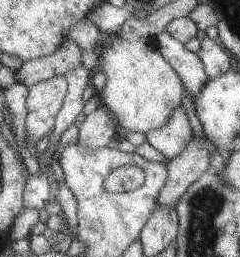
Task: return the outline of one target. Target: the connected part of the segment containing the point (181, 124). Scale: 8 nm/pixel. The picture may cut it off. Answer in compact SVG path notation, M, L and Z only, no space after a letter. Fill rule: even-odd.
M178 105L170 117L170 121L158 129L146 133L147 142L155 149L166 155L171 161L186 149L186 145L192 141L192 125L190 117L186 115L182 105Z

